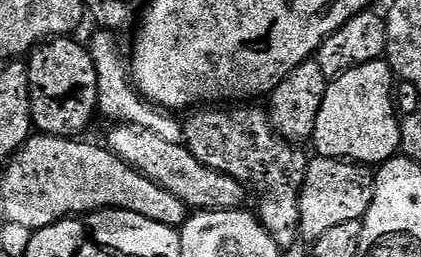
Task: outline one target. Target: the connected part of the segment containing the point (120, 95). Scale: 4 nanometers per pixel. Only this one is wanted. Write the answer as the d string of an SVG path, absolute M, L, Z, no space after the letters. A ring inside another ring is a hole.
M102 29L96 30L96 34L91 41L87 43L90 55L93 57L94 68L97 69L98 75L98 103L100 114L103 114L111 121L111 123L133 124L136 127L149 128L158 135L165 137L165 141L170 144L183 143L184 131L183 123L175 121L168 114L160 112L155 105L144 99L141 93L132 85L131 75L126 58L122 57L119 45L117 43L118 36L111 31Z

